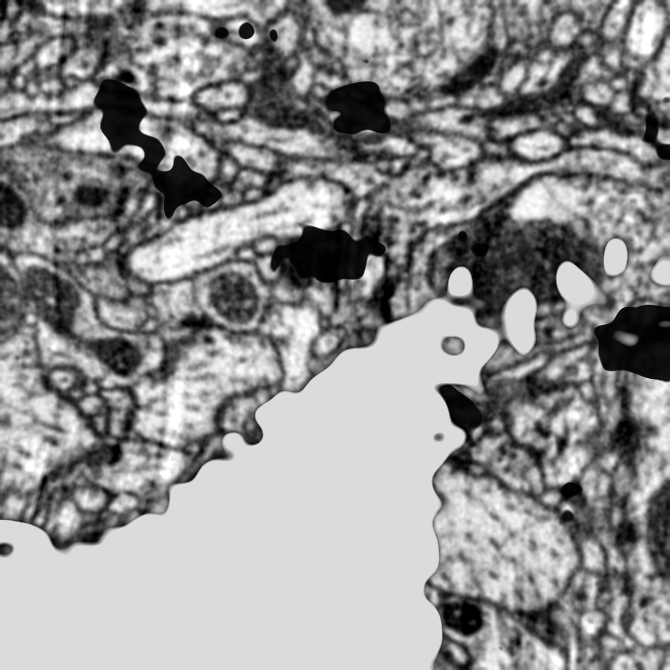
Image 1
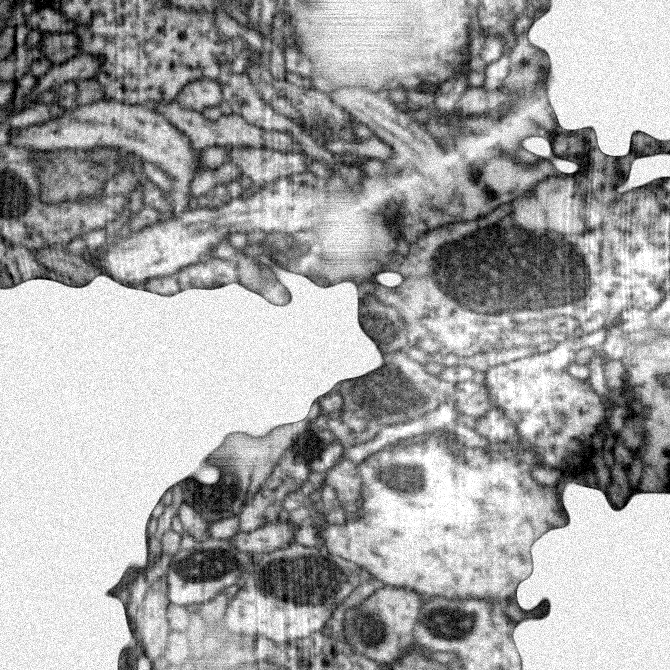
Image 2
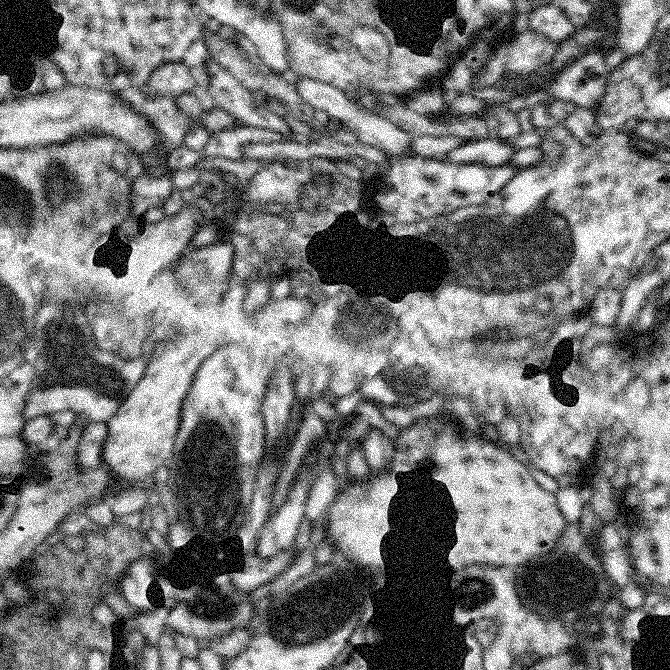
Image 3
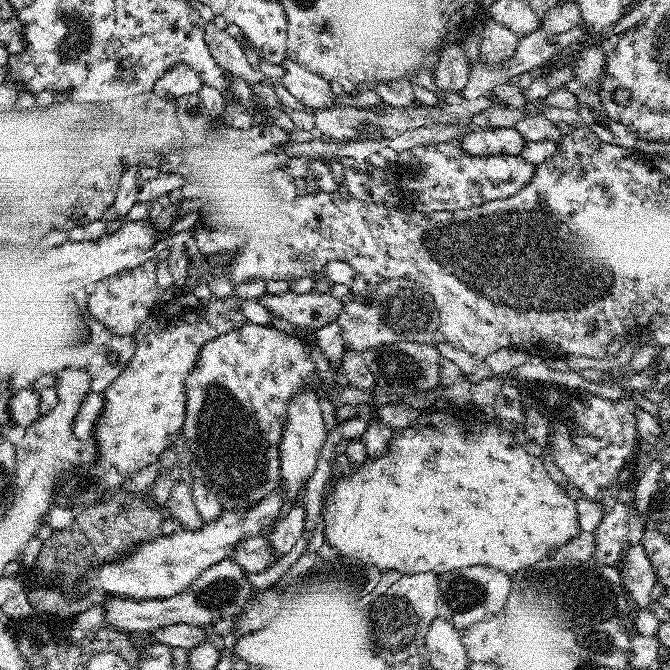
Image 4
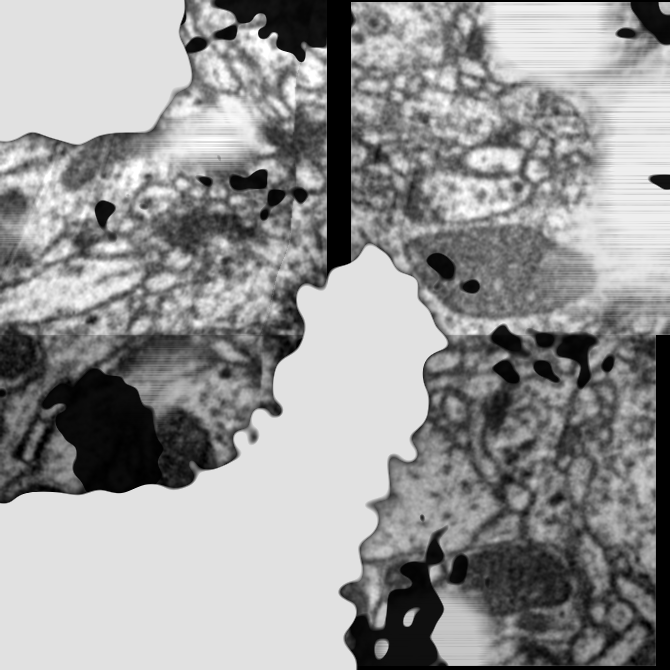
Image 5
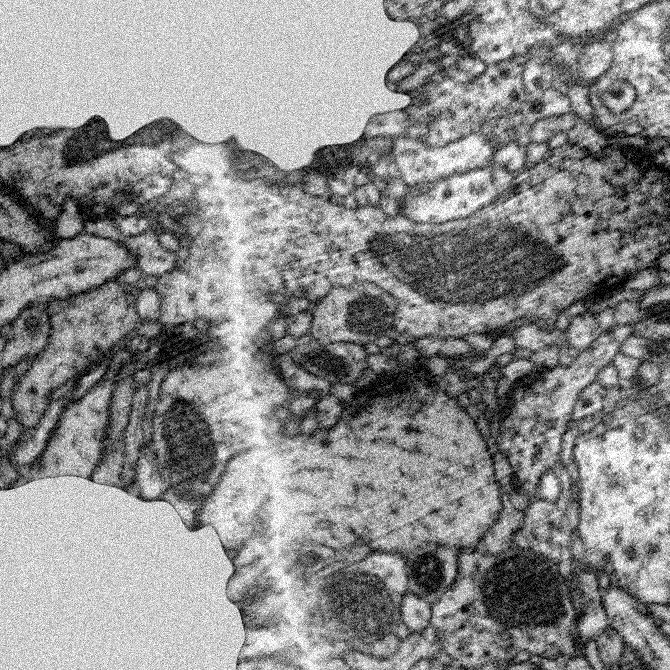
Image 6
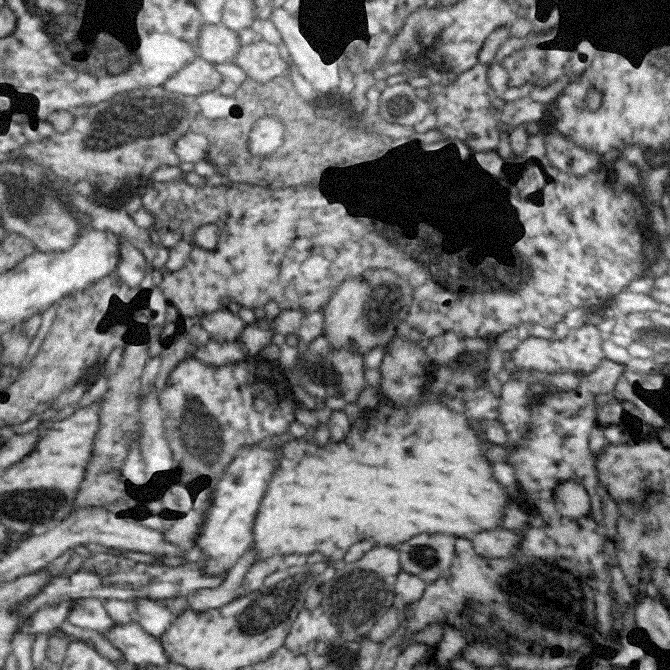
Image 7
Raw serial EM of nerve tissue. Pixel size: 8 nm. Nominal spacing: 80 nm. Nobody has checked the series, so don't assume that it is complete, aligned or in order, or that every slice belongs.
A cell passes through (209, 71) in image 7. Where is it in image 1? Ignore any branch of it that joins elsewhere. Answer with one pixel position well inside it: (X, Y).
(229, 95)

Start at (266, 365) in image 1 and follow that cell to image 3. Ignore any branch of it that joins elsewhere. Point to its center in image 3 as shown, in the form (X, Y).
(142, 432)

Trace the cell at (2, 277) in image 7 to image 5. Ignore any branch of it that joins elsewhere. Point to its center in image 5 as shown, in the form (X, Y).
(78, 285)

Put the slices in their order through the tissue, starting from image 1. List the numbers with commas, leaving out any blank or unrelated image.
1, 2, 3, 4, 5, 6, 7

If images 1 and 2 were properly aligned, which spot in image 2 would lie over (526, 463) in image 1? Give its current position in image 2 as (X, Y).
(533, 440)

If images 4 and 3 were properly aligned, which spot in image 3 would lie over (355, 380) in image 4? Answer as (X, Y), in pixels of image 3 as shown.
(332, 388)

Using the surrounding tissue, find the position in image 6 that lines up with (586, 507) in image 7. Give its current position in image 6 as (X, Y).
(553, 490)

